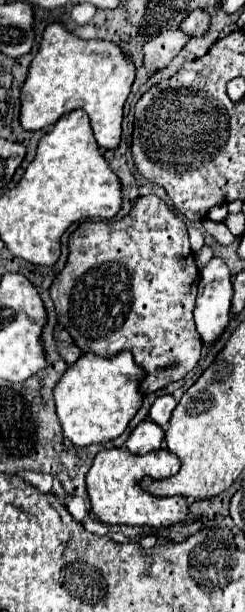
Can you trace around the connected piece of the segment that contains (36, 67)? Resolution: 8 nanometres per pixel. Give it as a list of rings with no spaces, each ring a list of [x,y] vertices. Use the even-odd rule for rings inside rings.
[[[63,23],[47,25],[39,53],[31,61],[29,77],[21,89],[21,125],[27,131],[39,131],[55,125],[63,115],[83,109],[103,149],[115,149],[121,141],[123,105],[135,81],[135,65],[111,41],[85,41],[71,33]]]

